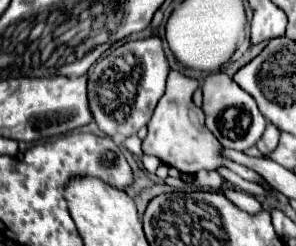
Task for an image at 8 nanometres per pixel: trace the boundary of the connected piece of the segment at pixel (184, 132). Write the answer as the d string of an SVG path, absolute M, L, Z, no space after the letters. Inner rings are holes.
M170 71L168 83L166 83L166 93L158 101L158 107L148 123L148 135L142 141L142 151L144 155L154 155L158 157L164 165L176 167L184 175L196 175L200 169L216 171L220 167L226 167L234 173L238 173L246 181L256 181L260 183L260 175L252 173L252 169L230 161L222 155L222 145L220 141L206 129L204 125L204 113L198 109L192 101L192 93L198 89L198 81L192 77L182 75L180 71Z

